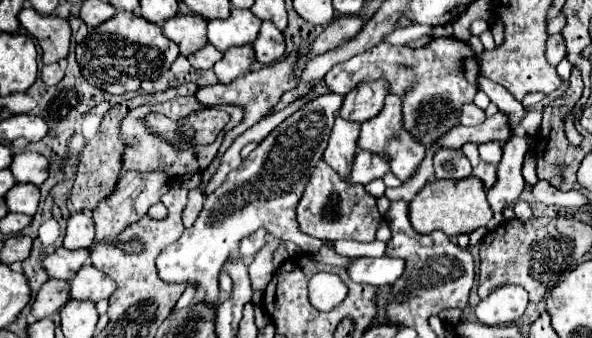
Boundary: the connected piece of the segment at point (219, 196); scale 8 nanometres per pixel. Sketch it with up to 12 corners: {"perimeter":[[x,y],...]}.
{"perimeter":[[344,97],[302,105],[206,197],[156,259],[216,307],[256,229],[316,253],[296,203]]}

